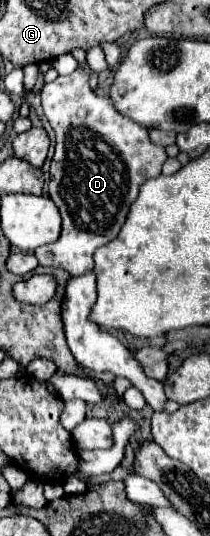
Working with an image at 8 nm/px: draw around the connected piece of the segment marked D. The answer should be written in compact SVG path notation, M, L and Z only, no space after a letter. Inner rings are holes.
M79 66L74 74L70 74L70 76L58 76L54 82L44 84L44 88L40 90L40 98L42 98L44 114L46 114L46 118L48 118L50 126L52 126L54 132L56 132L56 152L54 152L52 166L50 166L50 190L48 190L48 192L50 192L50 198L54 200L54 204L56 204L58 210L60 210L60 216L62 216L62 234L60 234L60 238L58 238L56 242L36 248L34 254L36 254L36 258L38 258L38 262L40 262L42 266L64 268L64 270L68 270L72 276L82 276L82 274L86 274L86 272L90 272L90 270L94 268L94 260L92 260L92 256L94 256L96 248L104 246L106 242L110 242L110 240L114 240L114 238L118 236L120 228L122 228L124 222L126 222L126 216L128 216L128 212L130 212L130 206L132 206L132 202L134 202L136 196L138 196L138 188L140 188L140 184L142 184L146 178L156 178L156 176L160 176L160 172L162 172L162 164L164 164L166 158L168 158L168 154L166 154L166 150L164 150L162 146L150 142L150 138L148 138L148 130L146 130L144 126L132 122L130 118L124 118L124 116L114 108L114 102L112 102L110 96L100 96L100 94L96 94L96 92L88 86L89 75L90 70L88 70L88 68Z

